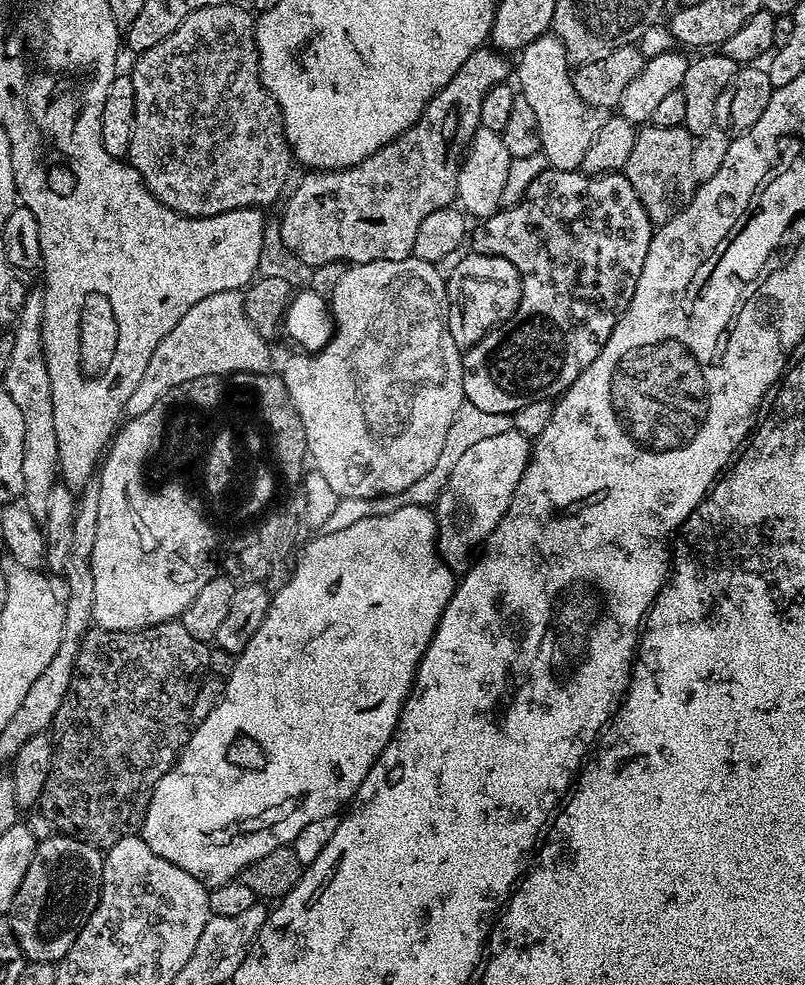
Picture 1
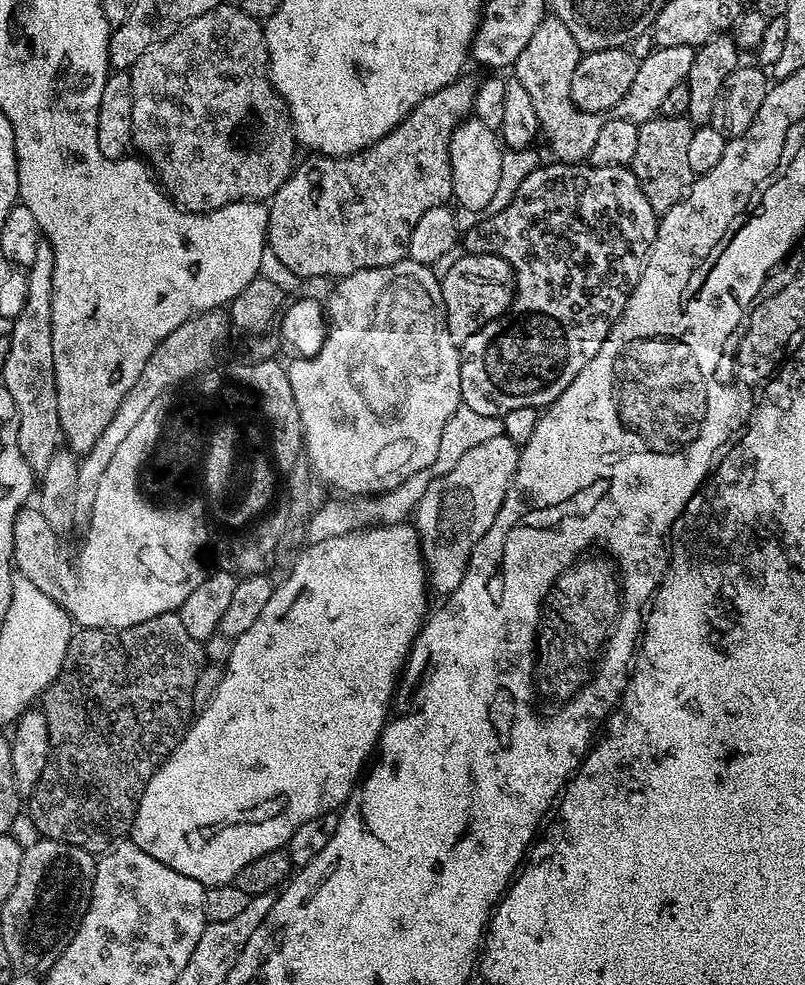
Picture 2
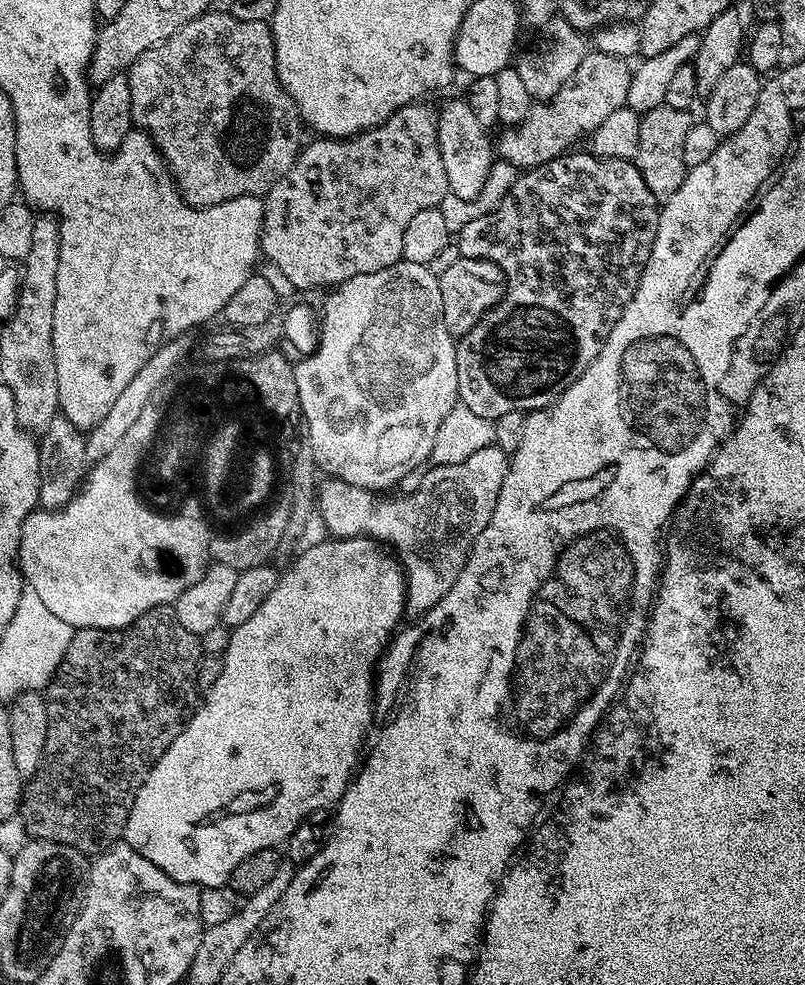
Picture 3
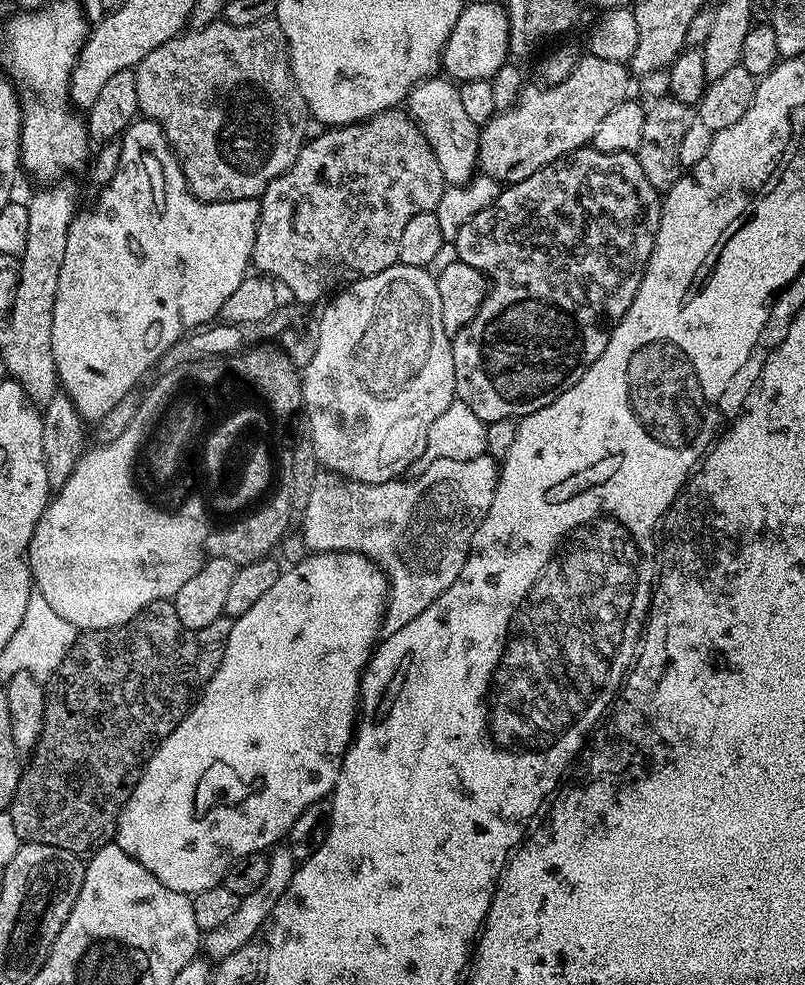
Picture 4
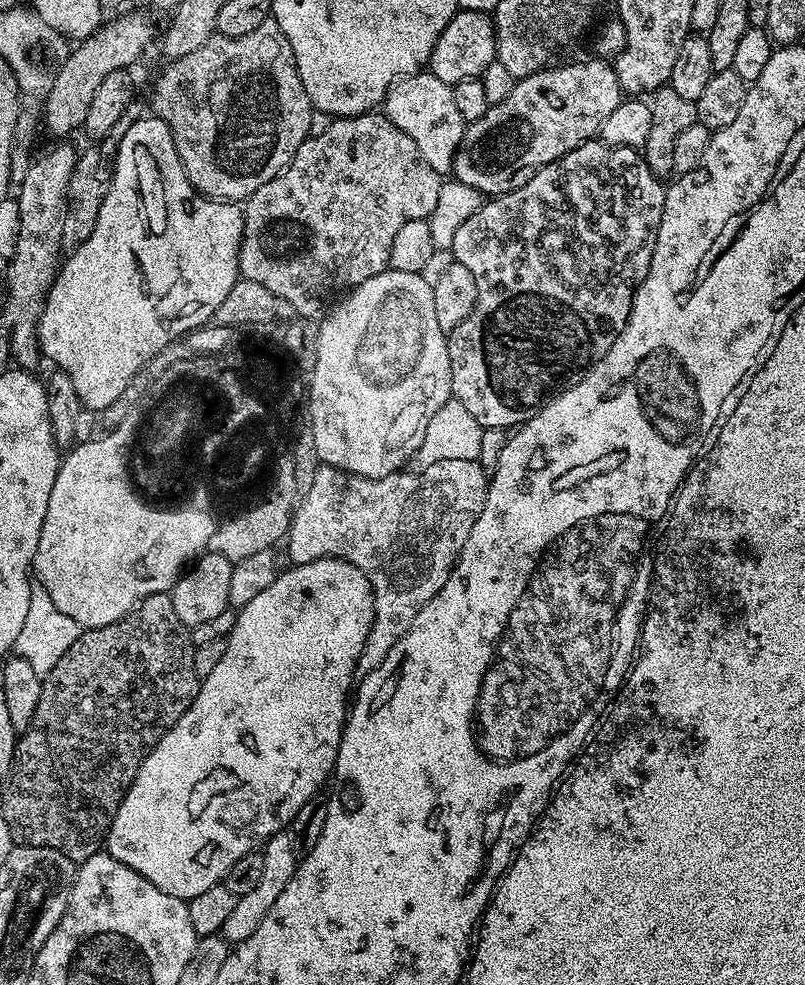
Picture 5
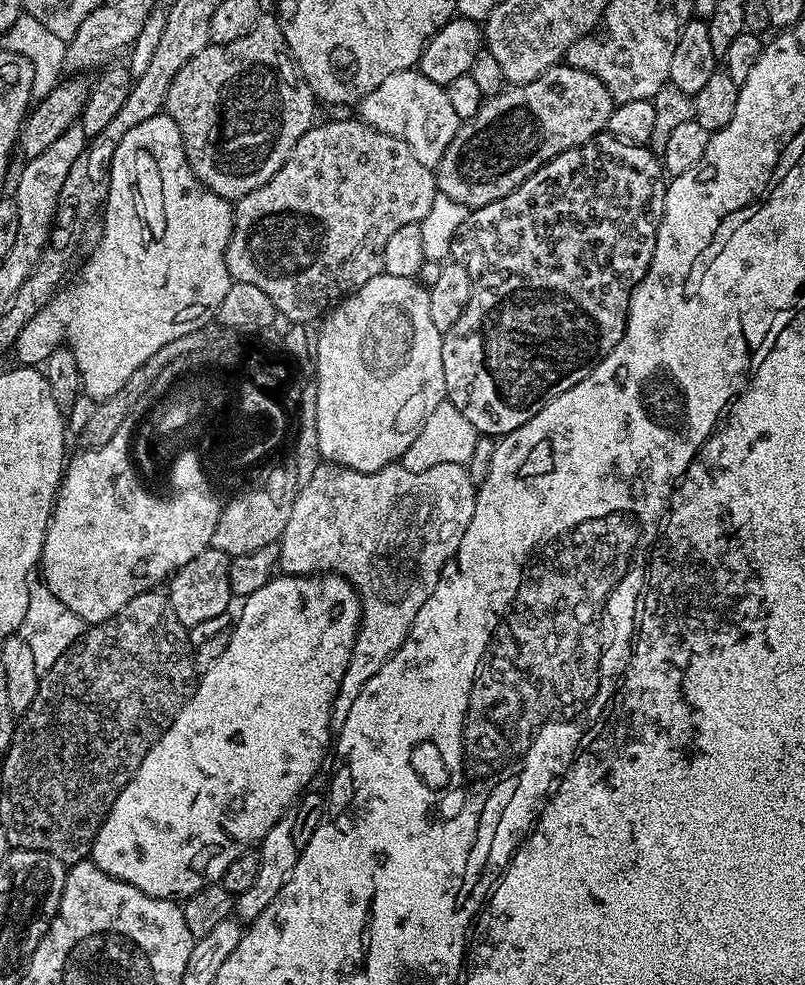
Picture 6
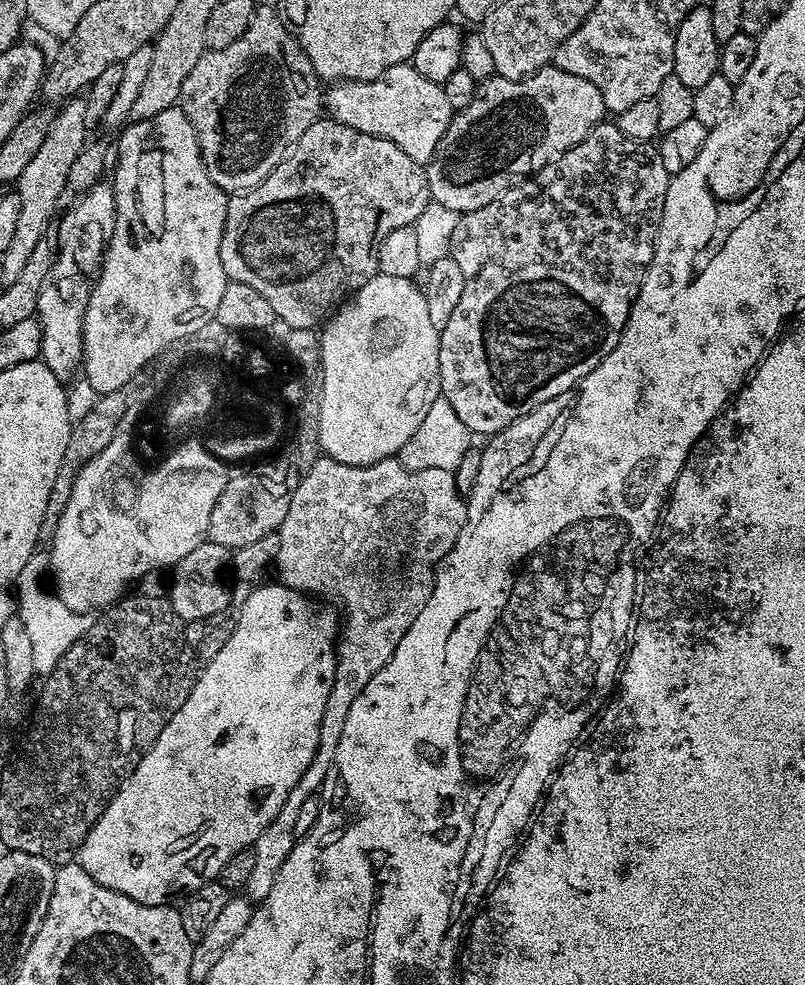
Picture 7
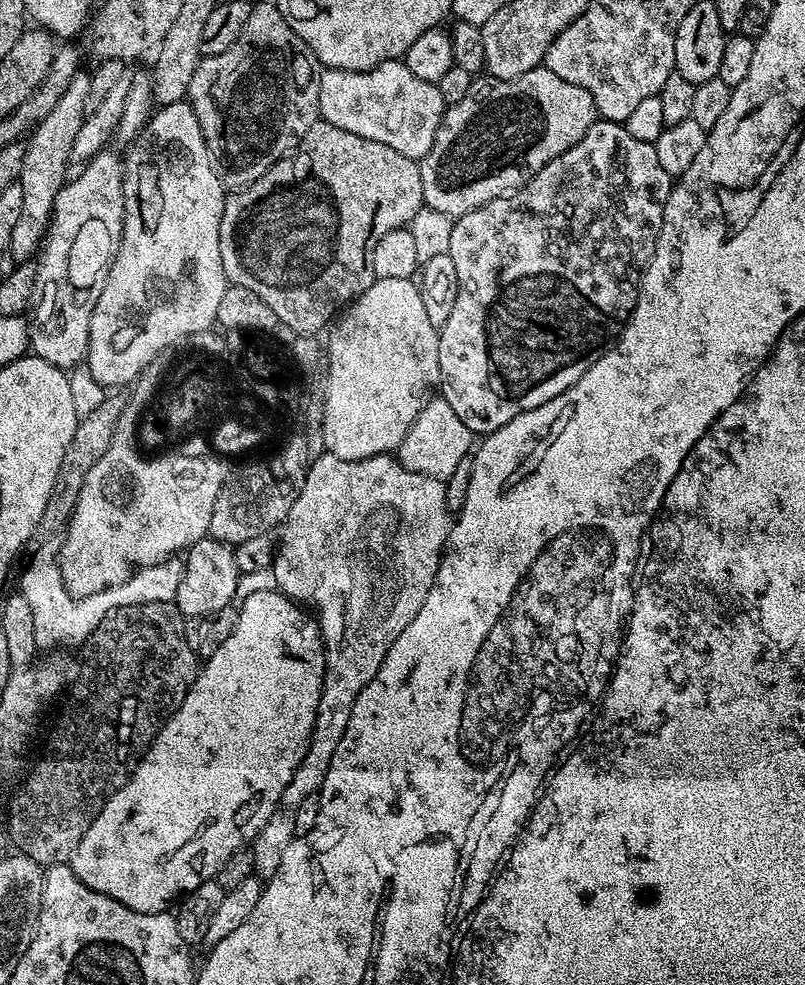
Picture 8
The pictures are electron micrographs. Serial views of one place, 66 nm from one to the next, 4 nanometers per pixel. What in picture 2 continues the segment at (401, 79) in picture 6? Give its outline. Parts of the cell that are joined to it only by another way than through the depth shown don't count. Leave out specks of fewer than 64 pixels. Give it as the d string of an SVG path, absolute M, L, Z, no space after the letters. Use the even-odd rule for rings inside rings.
M475 118L461 120L450 138L450 166L452 167L452 194L460 208L468 208L473 214L483 213L494 198L498 177L502 175L502 158L505 149L497 129L485 126Z

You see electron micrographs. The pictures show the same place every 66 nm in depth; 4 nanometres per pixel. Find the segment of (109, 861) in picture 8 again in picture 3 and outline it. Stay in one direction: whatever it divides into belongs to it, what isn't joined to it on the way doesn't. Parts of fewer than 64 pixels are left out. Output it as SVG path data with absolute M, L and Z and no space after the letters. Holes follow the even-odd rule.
M367 536L327 539L313 548L304 548L288 565L293 564L280 572L279 582L274 586L274 590L270 590L266 602L258 606L258 611L248 621L242 622L242 626L231 629L229 646L223 655L222 674L218 674L218 682L214 682L214 686L210 686L203 693L202 703L188 719L178 738L174 738L174 742L170 742L162 758L158 758L158 762L150 770L134 798L130 818L124 827L123 843L138 850L142 858L150 858L150 862L154 862L158 870L170 874L170 878L178 882L195 884L199 889L227 884L238 862L250 858L250 854L258 854L267 848L283 845L290 838L290 834L294 834L298 822L305 820L311 812L339 805L344 791L352 783L362 749L374 724L374 673L392 637L401 627L400 619L405 619L406 616L404 569L387 547L368 539Z

